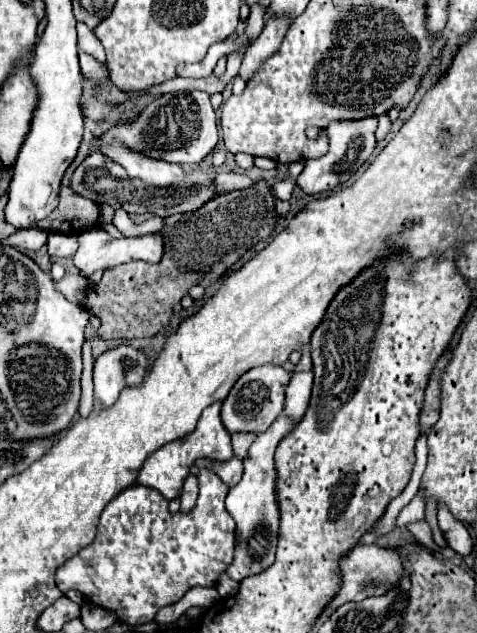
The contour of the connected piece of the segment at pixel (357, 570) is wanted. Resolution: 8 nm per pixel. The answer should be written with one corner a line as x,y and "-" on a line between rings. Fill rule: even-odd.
356,545
348,555
340,559
338,567
340,567
340,589
338,595
334,595
332,601
326,605
326,611
334,611
348,601
362,601
366,597
382,595
400,579
402,573
400,555
394,549
382,549
378,545

